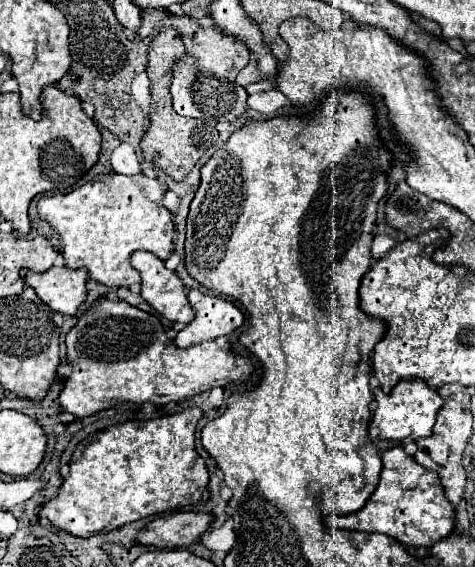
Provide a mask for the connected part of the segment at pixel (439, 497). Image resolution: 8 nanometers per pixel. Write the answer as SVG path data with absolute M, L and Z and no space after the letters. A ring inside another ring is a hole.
M394 446L382 454L380 482L368 502L352 514L328 516L326 524L332 528L360 530L360 532L380 532L396 538L404 546L432 546L440 538L448 536L454 528L452 524L454 506L446 498L440 476L434 470L422 468L412 456L404 452L402 446Z

